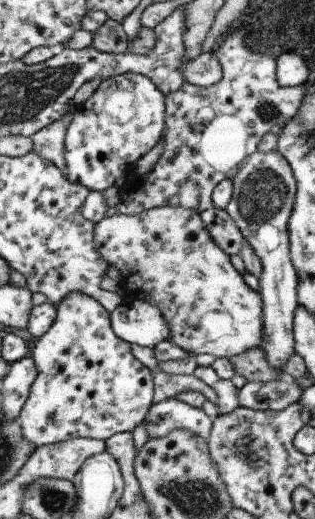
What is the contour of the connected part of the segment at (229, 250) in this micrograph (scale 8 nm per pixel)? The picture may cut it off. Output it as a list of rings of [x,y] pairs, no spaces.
[[[211,207],[200,214],[201,222],[213,243],[226,255],[238,255],[245,242],[225,209]]]

